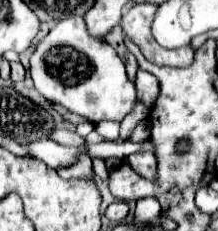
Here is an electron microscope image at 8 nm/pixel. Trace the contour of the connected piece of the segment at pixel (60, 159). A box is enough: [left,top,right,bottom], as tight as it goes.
[25,141,77,167]

